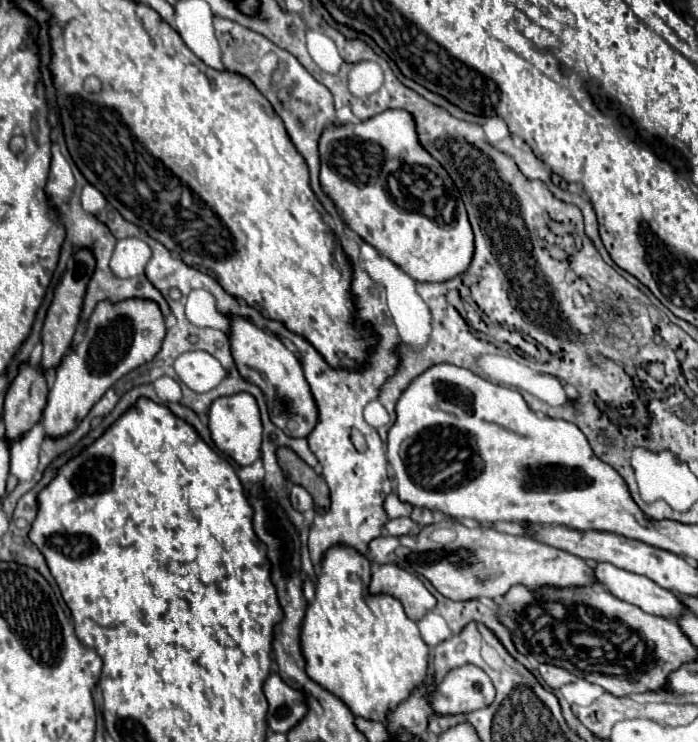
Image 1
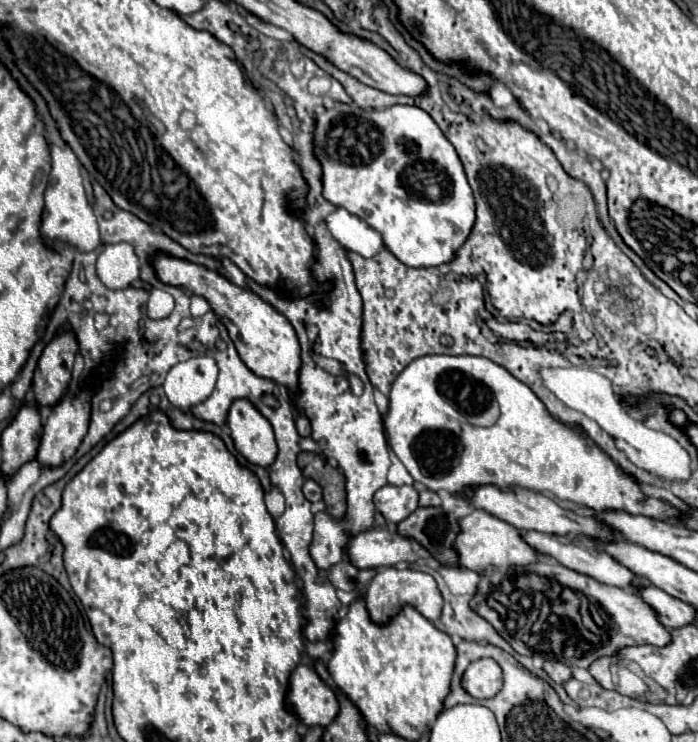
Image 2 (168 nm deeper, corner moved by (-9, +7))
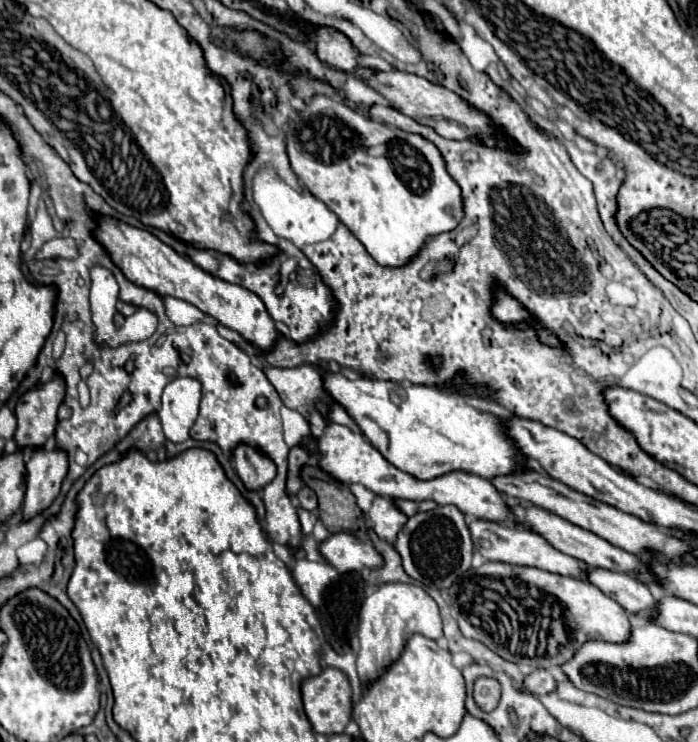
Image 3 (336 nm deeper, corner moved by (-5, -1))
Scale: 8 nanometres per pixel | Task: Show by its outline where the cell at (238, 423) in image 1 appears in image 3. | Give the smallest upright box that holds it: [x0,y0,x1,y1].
[234,443,276,489]

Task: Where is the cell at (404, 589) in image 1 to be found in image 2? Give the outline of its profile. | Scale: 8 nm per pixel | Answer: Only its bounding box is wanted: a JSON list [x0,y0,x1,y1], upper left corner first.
[366,567,442,625]

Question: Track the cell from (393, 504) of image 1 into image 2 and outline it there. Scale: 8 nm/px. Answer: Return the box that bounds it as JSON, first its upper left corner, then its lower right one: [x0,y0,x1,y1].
[374,485,418,523]

